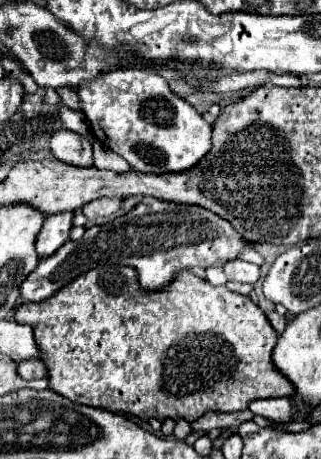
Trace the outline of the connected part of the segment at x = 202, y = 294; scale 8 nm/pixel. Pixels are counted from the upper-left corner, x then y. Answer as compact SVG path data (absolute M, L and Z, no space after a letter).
M100 265L100 267L94 267L94 269L78 275L76 279L72 279L68 285L64 285L60 291L56 291L56 295L52 295L50 299L44 299L40 303L28 303L28 305L22 303L16 309L16 321L34 327L34 337L36 337L36 343L40 347L42 361L46 361L48 381L50 381L52 391L60 393L66 399L82 403L82 405L108 409L112 413L134 415L140 421L148 421L152 417L158 419L158 421L164 421L168 417L196 421L206 411L242 411L242 409L248 407L250 401L256 401L256 399L292 395L290 381L284 379L270 361L272 359L272 349L276 345L278 335L272 329L266 313L250 297L238 295L238 293L226 289L224 285L214 287L208 281L196 277L190 271L178 271L178 275L174 277L174 283L170 283L170 287L162 287L162 291L142 291L142 285L138 283L138 275L134 273L134 267Z

